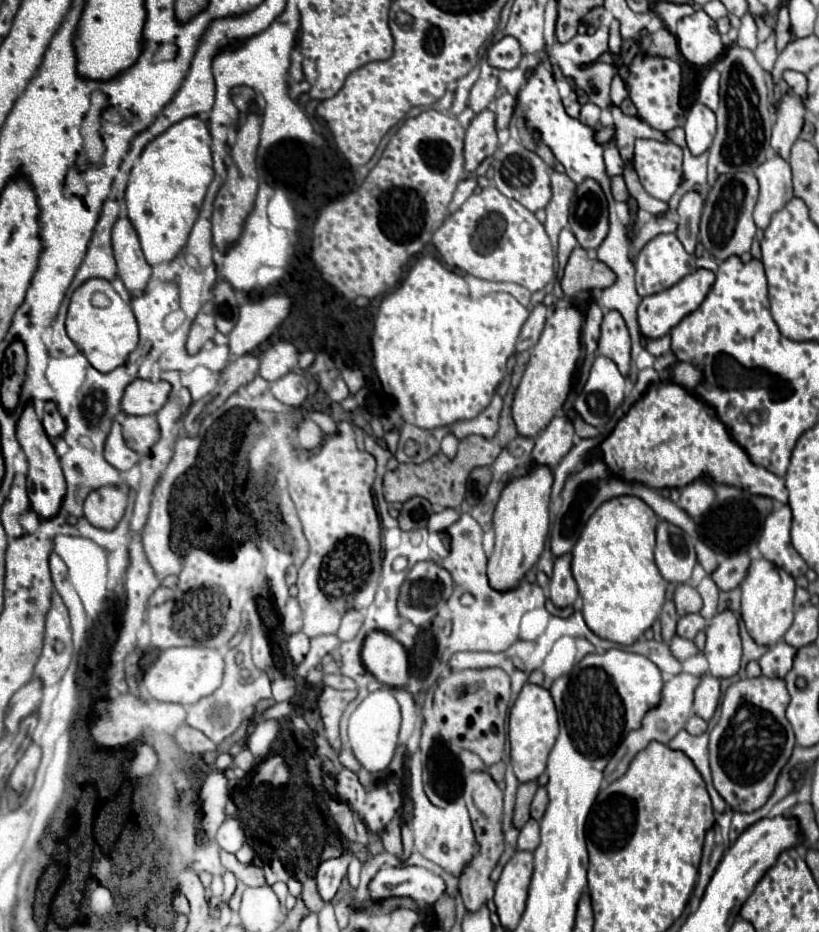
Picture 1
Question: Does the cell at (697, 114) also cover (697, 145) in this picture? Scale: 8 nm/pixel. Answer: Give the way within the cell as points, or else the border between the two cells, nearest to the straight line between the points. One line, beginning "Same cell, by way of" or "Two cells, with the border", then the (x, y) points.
Same cell, by way of (700, 130)

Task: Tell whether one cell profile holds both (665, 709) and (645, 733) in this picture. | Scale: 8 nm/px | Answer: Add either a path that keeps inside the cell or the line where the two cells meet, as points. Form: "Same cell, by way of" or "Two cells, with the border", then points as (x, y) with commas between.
Same cell, by way of (651, 721)

